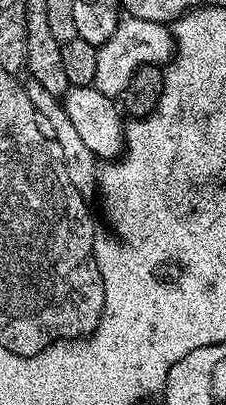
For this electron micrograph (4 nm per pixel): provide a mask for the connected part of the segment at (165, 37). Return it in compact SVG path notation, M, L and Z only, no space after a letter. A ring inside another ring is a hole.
M132 16L122 17L120 24L103 45L97 47L95 60L95 80L93 86L103 96L114 100L120 99L126 88L131 84L135 72L144 66L164 67L175 53L175 43L170 27L163 22L139 20Z

